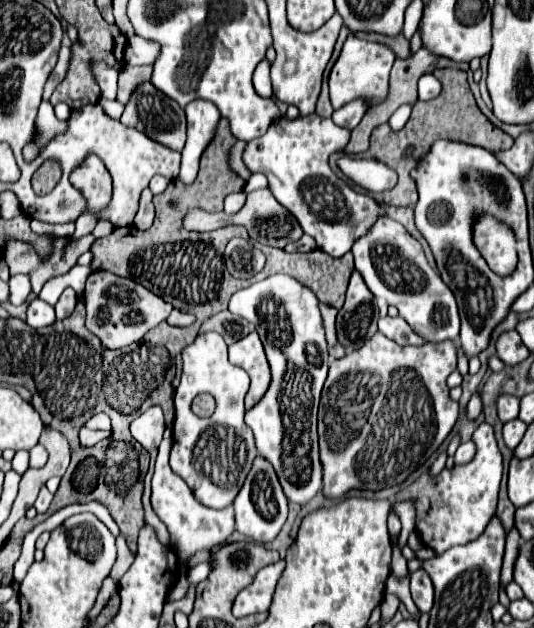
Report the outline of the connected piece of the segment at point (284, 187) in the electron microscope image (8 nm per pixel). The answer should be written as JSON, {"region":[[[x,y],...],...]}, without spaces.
{"region":[[[317,113],[293,121],[279,117],[269,125],[263,137],[249,141],[243,151],[243,163],[249,171],[267,175],[275,199],[297,217],[301,229],[315,239],[317,247],[335,259],[351,251],[353,243],[367,235],[375,221],[383,217],[375,199],[353,191],[327,163],[331,153],[347,145],[349,135],[347,129],[337,127],[331,119],[319,117]]]}

